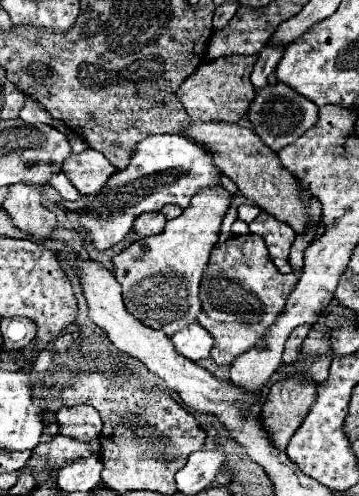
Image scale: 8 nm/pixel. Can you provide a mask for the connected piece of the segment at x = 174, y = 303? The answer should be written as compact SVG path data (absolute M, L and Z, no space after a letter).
M203 189L203 193L197 193L191 199L191 205L179 217L167 221L163 233L131 243L123 253L119 253L113 259L113 273L115 273L115 279L123 287L125 307L143 325L153 327L153 329L161 329L167 337L173 337L179 329L197 321L197 315L201 313L199 281L201 281L203 269L207 267L207 259L211 255L211 249L217 243L219 225L221 225L221 219L231 205L231 197L233 197L233 193L229 193L225 189Z

